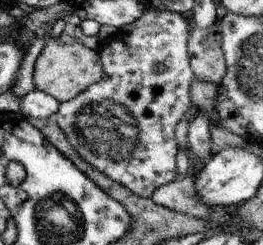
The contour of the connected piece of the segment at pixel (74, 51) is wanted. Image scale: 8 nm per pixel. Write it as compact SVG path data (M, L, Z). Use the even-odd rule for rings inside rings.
M51 32L45 41L45 47L33 67L35 90L51 95L56 101L70 101L79 93L103 78L102 61L97 51L88 49L80 41L67 37L53 37Z

